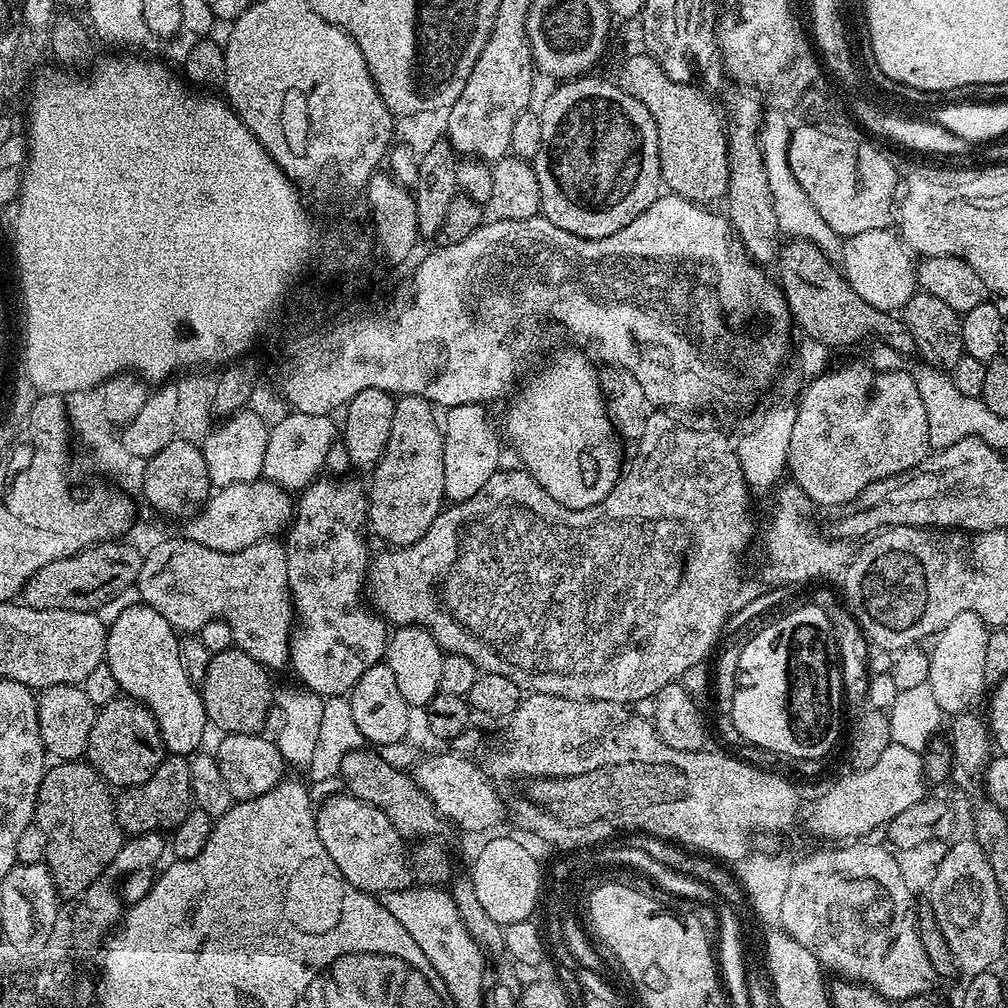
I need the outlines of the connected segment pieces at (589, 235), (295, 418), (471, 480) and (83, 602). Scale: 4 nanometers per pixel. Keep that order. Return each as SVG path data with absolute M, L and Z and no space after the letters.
M596 74L578 76L557 83L555 87L556 89L544 100L544 109L539 109L538 112L542 122L542 150L538 150L534 167L540 191L540 211L550 222L554 222L554 226L558 226L558 230L566 230L578 238L593 240L594 238L606 238L610 234L618 234L618 230L622 230L622 226L630 226L630 222L634 222L634 218L638 218L638 214L642 214L642 210L646 210L662 194L658 126L654 122L650 110L646 110L646 106L642 106L642 102L638 102L638 98L626 94L619 83L612 81L611 84L608 80L599 80Z
M287 414L270 428L263 479L285 490L303 490L321 475L327 451L338 440L338 424L332 416Z
M480 404L456 406L445 411L442 431L443 461L445 463L445 497L460 503L486 486L486 482L499 471L500 444L488 420L487 409Z
M106 540L103 544L91 544L88 548L83 548L78 554L73 556L67 556L62 558L58 562L50 562L50 566L42 566L42 570L38 570L30 577L29 580L24 584L24 590L22 593L23 603L28 604L31 608L37 608L38 610L78 610L79 612L94 612L97 613L99 609L106 604L110 599L117 598L118 594L126 590L127 588L133 587L138 578L138 574L142 570L142 562L144 556L142 552L139 552L132 544L124 544L128 542L121 542L120 540Z

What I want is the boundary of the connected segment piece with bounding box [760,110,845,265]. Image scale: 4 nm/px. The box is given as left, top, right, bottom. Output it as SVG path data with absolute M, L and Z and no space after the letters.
M768 110L763 113L760 125L760 149L762 150L762 162L766 170L766 182L770 185L770 198L774 206L774 214L778 218L778 226L785 237L797 240L809 240L814 246L818 246L830 258L830 262L839 265L843 258L845 241L826 226L822 214L810 202L806 190L798 186L798 178L794 178L794 170L790 170L790 138L792 137L793 125L788 124L789 117L783 112Z

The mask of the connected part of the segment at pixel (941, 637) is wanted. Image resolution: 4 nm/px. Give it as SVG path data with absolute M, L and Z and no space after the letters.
M973 611L958 614L949 626L937 635L935 646L930 650L930 674L928 685L937 699L941 713L948 716L969 711L972 705L986 690L986 642L989 627L980 616Z

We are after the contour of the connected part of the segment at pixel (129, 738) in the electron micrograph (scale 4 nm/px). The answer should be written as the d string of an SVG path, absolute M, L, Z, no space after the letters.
M121 695L97 711L94 726L90 726L86 760L107 784L123 790L146 782L165 759L166 749L158 722L142 702Z

